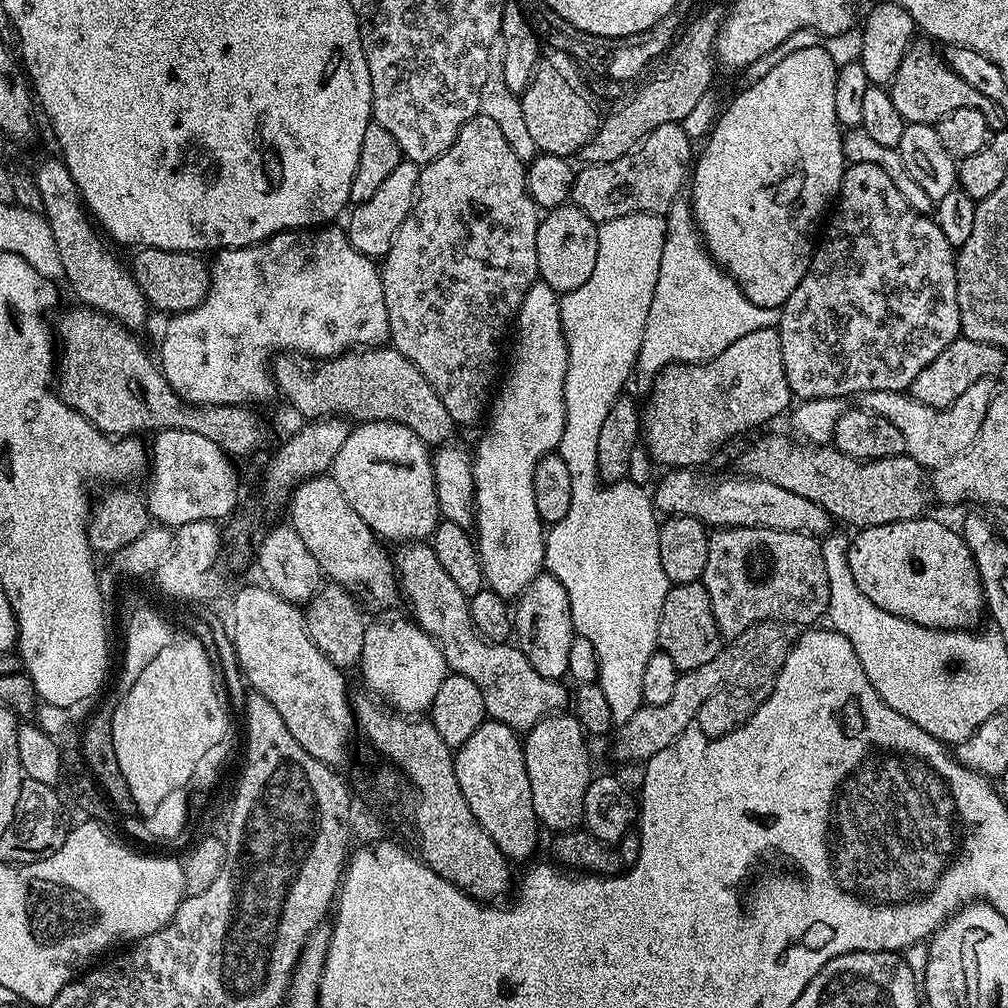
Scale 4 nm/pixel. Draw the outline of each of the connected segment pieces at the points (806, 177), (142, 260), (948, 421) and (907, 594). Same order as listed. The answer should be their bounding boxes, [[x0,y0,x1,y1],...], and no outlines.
[[690,46,846,308],[130,248,212,314],[862,378,993,470],[848,515,986,630]]

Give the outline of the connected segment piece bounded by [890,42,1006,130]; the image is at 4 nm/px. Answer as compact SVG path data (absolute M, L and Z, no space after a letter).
M913 43L902 58L902 66L898 66L898 74L894 74L890 91L898 114L902 114L902 118L909 124L935 125L936 121L944 117L947 109L973 108L982 110L986 122L993 130L1005 127L1006 121L994 102L990 102L986 94L978 94L974 86L966 86L966 82L962 82L962 78L958 78L958 74L948 68L943 55L939 51L935 52L931 43L928 44Z

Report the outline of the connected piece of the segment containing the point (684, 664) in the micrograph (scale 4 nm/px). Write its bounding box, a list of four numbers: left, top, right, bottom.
[658,582,722,674]

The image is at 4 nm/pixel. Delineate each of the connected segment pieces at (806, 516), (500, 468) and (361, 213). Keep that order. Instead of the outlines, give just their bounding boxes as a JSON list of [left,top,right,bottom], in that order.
[[654,468,834,538],[471,282,568,598],[346,159,421,258]]

